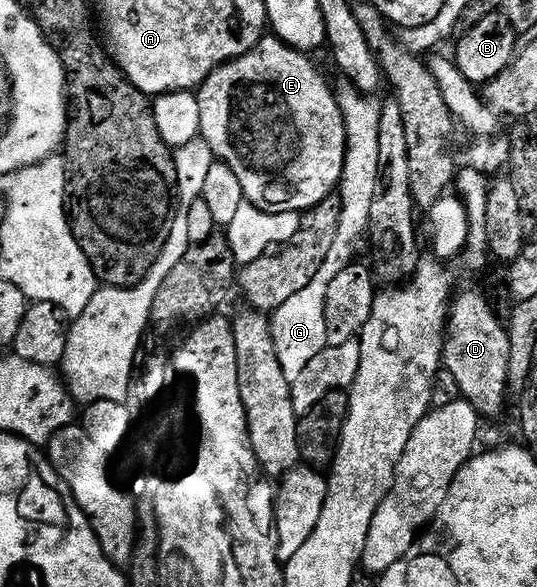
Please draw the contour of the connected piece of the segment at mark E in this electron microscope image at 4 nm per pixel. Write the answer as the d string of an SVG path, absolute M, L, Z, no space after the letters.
M265 36L261 42L250 52L246 52L241 58L235 58L232 62L227 62L225 66L218 69L198 87L198 97L201 106L201 128L199 137L204 139L206 144L210 144L213 159L227 164L230 172L238 176L238 184L242 184L244 189L244 200L257 209L269 212L297 211L307 212L314 209L318 204L329 201L337 193L340 185L340 177L344 171L344 157L346 156L346 128L344 127L344 117L340 111L340 105L336 102L336 95L333 87L328 87L326 79L320 75L320 70L311 62L309 55L302 50L293 50L287 46L281 38L275 36Z

